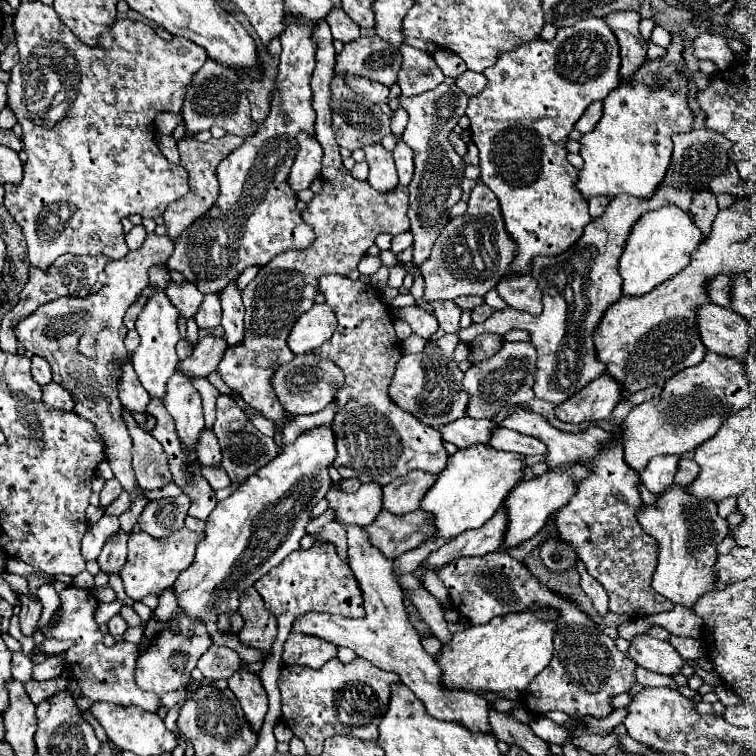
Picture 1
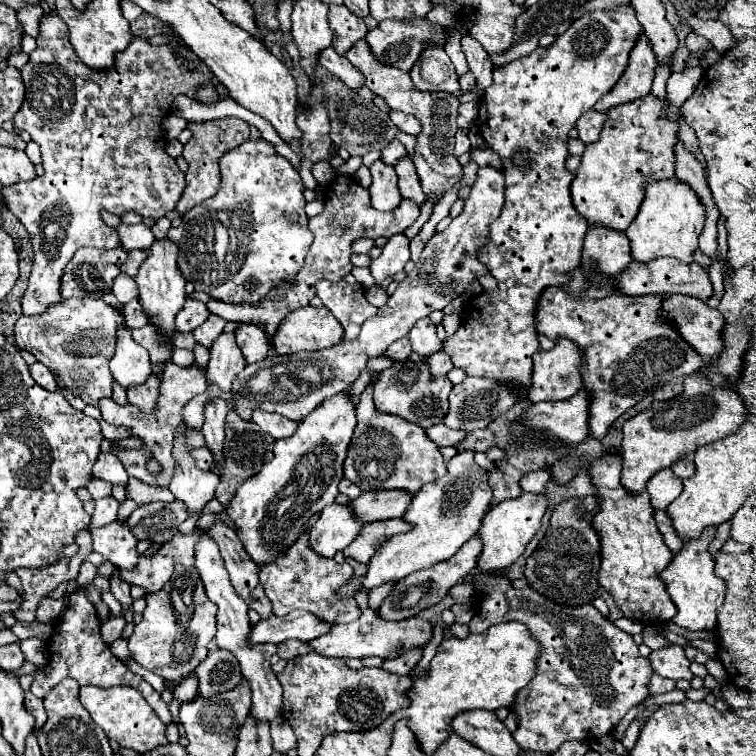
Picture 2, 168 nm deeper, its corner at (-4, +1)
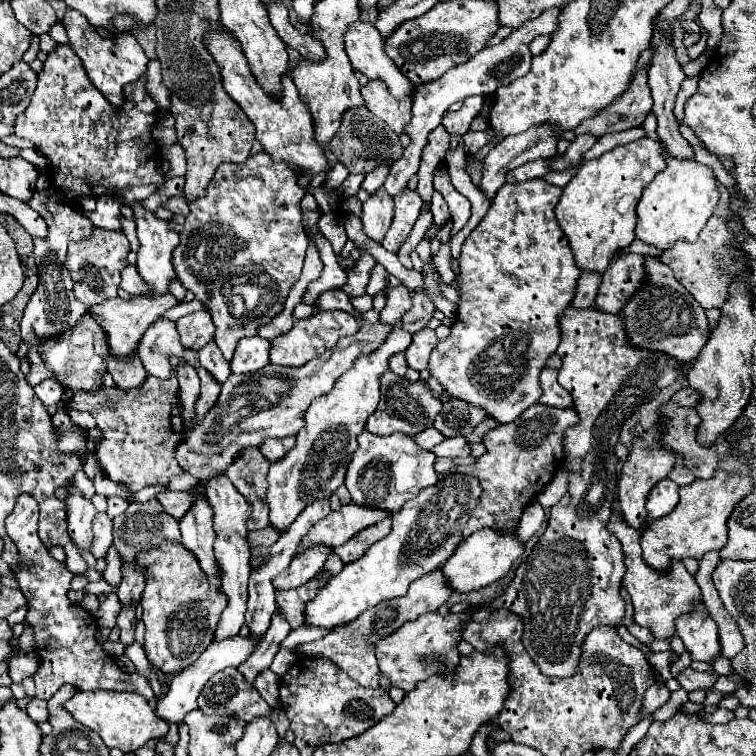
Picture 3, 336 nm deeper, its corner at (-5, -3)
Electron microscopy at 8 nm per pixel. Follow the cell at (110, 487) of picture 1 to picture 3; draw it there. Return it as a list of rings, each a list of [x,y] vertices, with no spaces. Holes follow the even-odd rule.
[[[98,513],[92,525],[92,555],[96,559],[104,557],[108,547],[112,545],[112,519],[106,513]]]

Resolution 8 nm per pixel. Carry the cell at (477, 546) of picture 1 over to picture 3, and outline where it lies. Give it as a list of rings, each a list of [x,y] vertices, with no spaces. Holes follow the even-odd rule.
[[[442,569],[432,571],[430,575],[422,575],[422,579],[416,579],[414,583],[410,583],[410,589],[404,597],[390,599],[386,603],[378,603],[378,607],[370,607],[370,611],[364,611],[358,619],[354,619],[348,625],[336,627],[324,639],[298,645],[298,651],[302,655],[310,655],[310,657],[326,657],[332,663],[336,663],[340,669],[344,669],[352,679],[362,683],[364,687],[378,687],[378,665],[376,665],[376,657],[372,653],[374,641],[394,633],[406,621],[414,621],[424,613],[438,611],[438,607],[442,603],[446,603],[450,595],[452,595],[452,591],[450,591],[450,587],[446,587]]]

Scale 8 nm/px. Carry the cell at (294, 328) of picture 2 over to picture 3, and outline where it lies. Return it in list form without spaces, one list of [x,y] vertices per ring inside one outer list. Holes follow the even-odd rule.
[[[318,311],[312,317],[296,321],[294,327],[288,333],[272,339],[270,363],[288,365],[288,367],[300,367],[300,365],[308,363],[310,359],[322,355],[330,347],[334,347],[340,337],[354,335],[358,329],[360,329],[360,325],[350,313],[344,313],[344,311]]]

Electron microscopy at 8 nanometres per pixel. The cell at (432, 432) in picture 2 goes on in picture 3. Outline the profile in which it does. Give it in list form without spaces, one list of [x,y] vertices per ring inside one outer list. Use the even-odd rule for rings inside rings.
[[[430,427],[430,429],[426,429],[426,431],[422,431],[422,433],[418,433],[416,435],[416,443],[418,443],[418,447],[422,447],[422,449],[432,449],[432,447],[436,447],[438,443],[442,443],[442,435],[438,435],[438,431],[434,431],[434,427]]]

